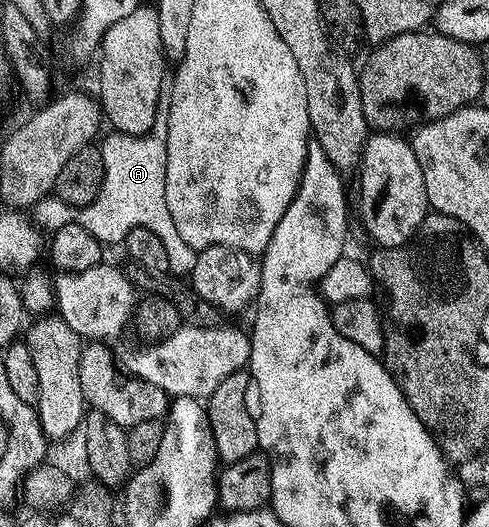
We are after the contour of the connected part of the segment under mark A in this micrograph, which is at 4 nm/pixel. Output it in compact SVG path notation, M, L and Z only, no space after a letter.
M164 83L160 87L160 103L154 125L142 137L133 137L127 133L110 131L100 141L102 158L104 159L104 183L100 187L100 195L87 205L77 206L70 217L77 217L78 224L88 227L92 235L101 241L103 246L110 247L125 242L128 231L132 227L148 227L148 231L156 231L156 236L168 250L168 270L175 277L185 278L196 267L197 252L180 239L180 231L176 231L176 223L172 223L172 214L168 212L168 199L164 199L166 186L166 160L168 159L168 111L172 103L170 85Z

